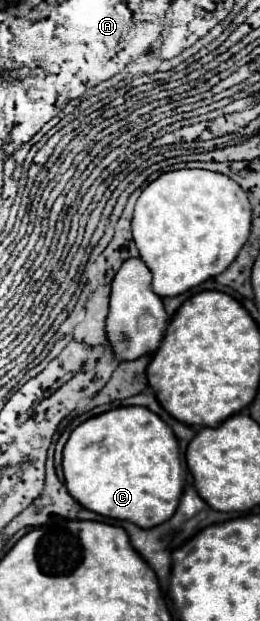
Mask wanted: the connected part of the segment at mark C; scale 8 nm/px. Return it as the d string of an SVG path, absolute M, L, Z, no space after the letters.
M120 406L82 422L64 446L62 466L66 488L76 502L142 528L158 526L174 514L184 484L174 432L144 406Z

